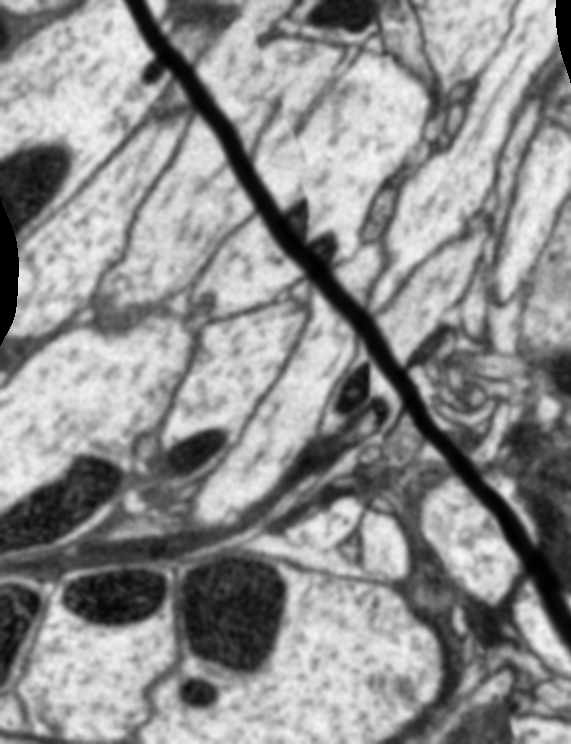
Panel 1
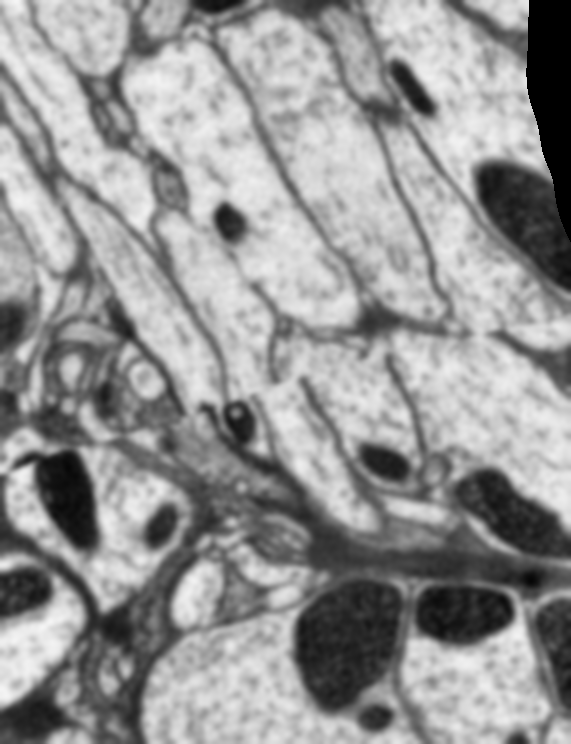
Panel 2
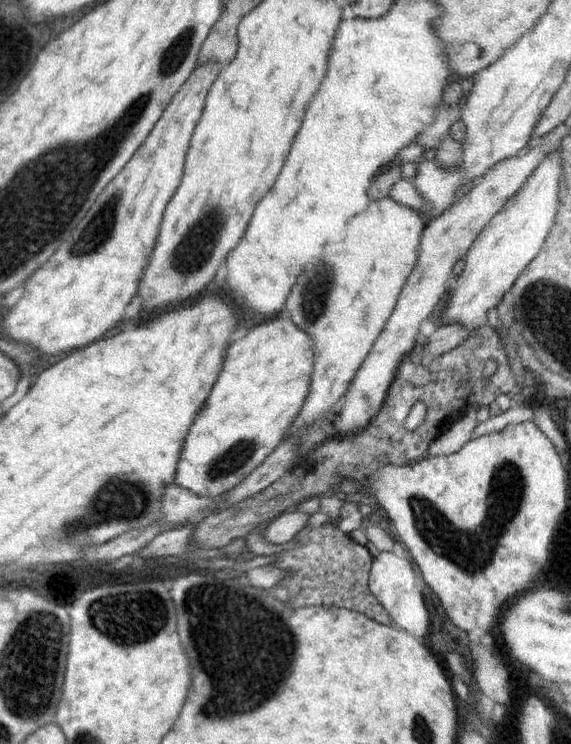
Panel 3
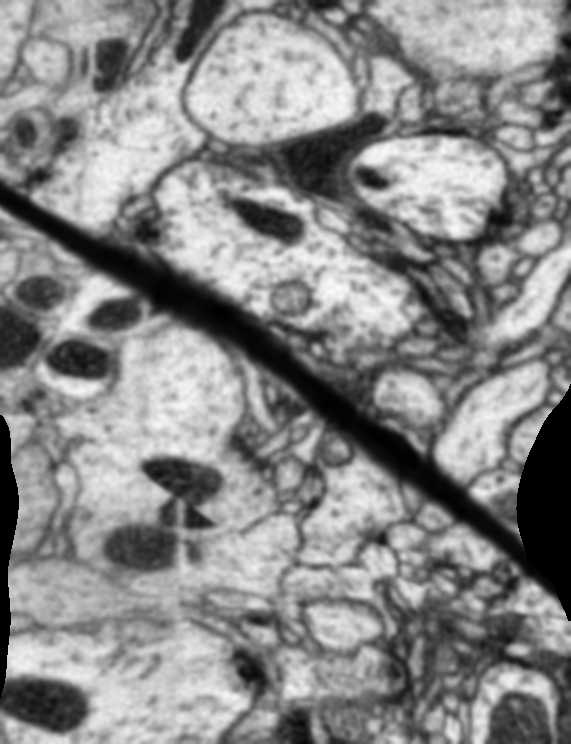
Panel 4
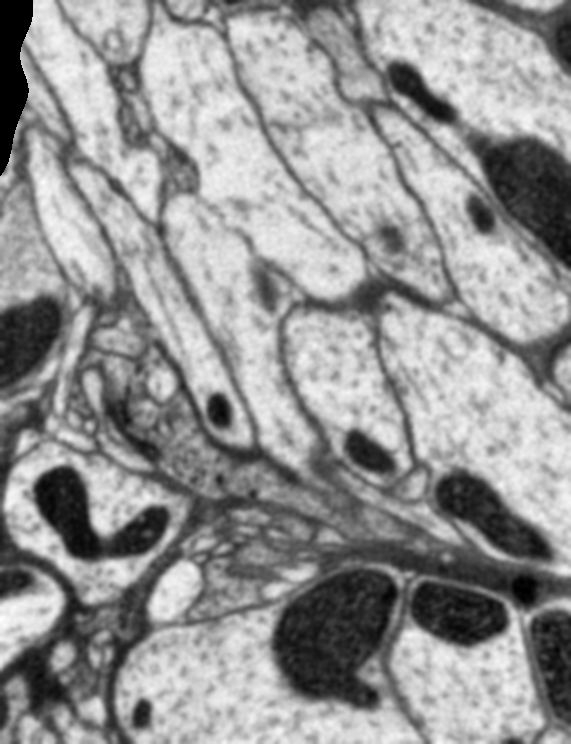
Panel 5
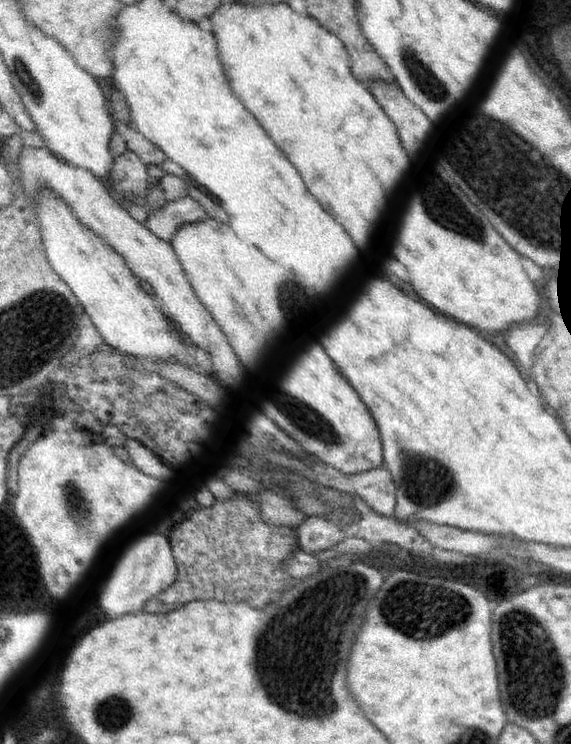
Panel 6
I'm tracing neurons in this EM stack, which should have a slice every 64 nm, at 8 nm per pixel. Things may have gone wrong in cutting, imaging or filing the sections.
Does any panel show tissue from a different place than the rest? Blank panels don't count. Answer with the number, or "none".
4

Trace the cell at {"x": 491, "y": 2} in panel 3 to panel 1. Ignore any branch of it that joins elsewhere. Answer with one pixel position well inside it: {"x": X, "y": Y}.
{"x": 461, "y": 27}

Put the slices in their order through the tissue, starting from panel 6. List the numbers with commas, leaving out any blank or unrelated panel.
6, 3, 5, 2, 1

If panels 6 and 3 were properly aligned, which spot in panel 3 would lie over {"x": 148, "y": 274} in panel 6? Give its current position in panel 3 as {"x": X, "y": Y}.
{"x": 455, "y": 252}

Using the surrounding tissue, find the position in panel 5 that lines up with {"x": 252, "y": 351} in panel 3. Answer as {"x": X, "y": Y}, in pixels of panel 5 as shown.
{"x": 338, "y": 331}

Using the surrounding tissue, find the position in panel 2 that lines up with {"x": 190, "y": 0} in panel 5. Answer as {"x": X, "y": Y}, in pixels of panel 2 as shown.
{"x": 171, "y": 12}

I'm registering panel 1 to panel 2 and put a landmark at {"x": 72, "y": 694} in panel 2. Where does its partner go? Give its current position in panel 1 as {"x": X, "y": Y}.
{"x": 540, "y": 691}

